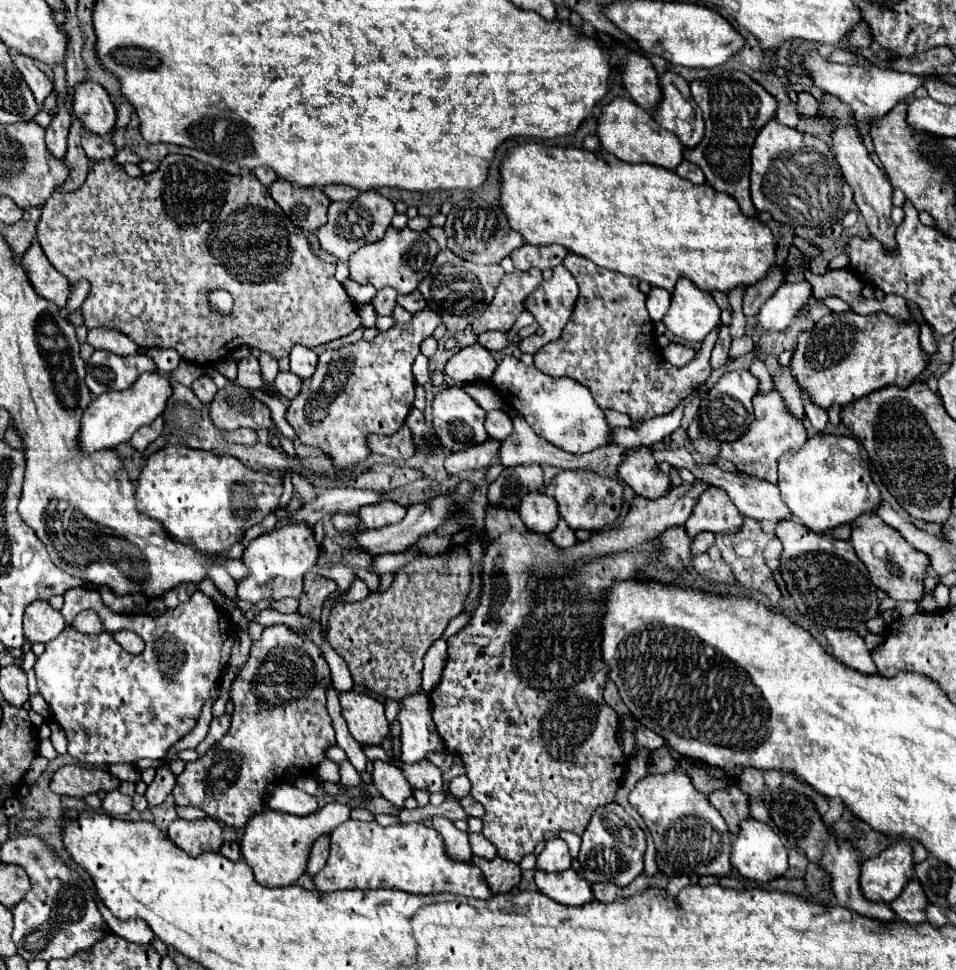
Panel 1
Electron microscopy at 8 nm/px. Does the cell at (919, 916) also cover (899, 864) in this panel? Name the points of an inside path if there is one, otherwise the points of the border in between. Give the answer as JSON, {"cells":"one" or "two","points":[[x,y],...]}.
{"cells":"two","points":[[889,904],[892,903],[892,901],[895,901],[902,894],[904,887],[906,887],[906,885],[908,885],[908,883],[913,878],[915,878]]}

